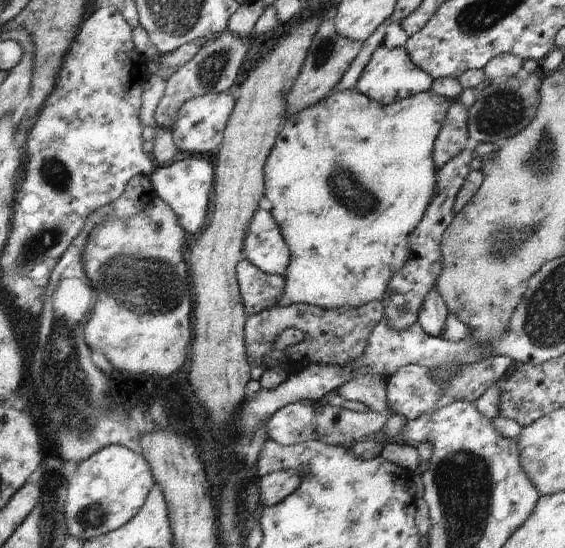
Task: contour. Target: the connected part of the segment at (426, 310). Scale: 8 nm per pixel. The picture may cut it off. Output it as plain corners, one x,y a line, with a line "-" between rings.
432,288
424,302
420,304
420,312
418,312
418,322
428,335
440,337
440,332
444,328
446,316
449,314
448,307
444,299
436,288

